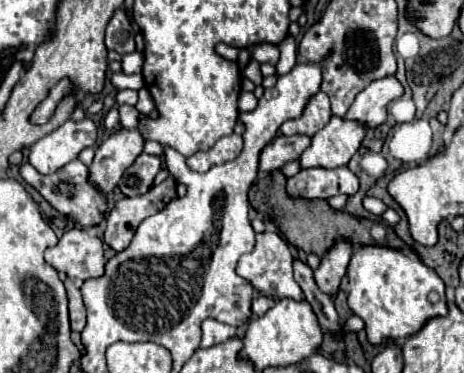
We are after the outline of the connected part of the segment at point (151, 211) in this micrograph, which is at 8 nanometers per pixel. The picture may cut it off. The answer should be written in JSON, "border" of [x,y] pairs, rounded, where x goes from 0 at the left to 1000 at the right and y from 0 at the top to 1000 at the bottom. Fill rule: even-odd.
{"border":[[[364,469],[347,496],[330,501],[317,523],[265,528],[261,539],[252,539],[248,555],[231,571],[231,609],[222,646],[248,673],[265,673],[282,651],[300,598],[313,582],[334,576],[356,544],[373,534],[377,501],[381,485]]]}

